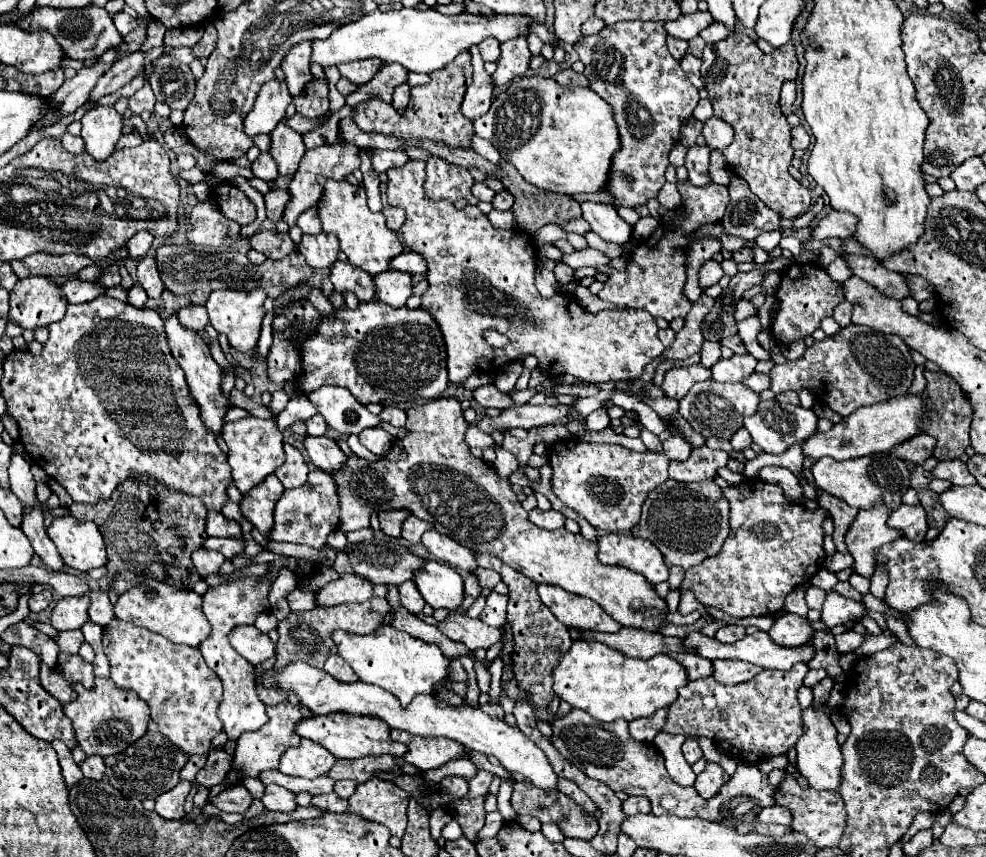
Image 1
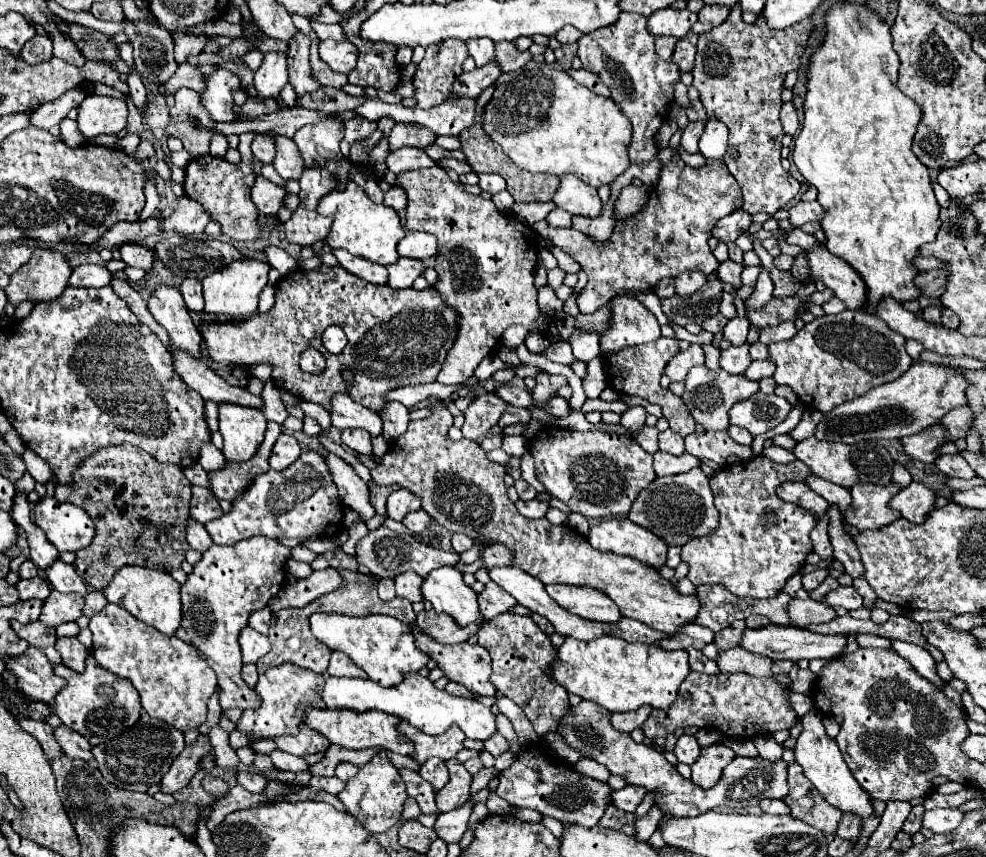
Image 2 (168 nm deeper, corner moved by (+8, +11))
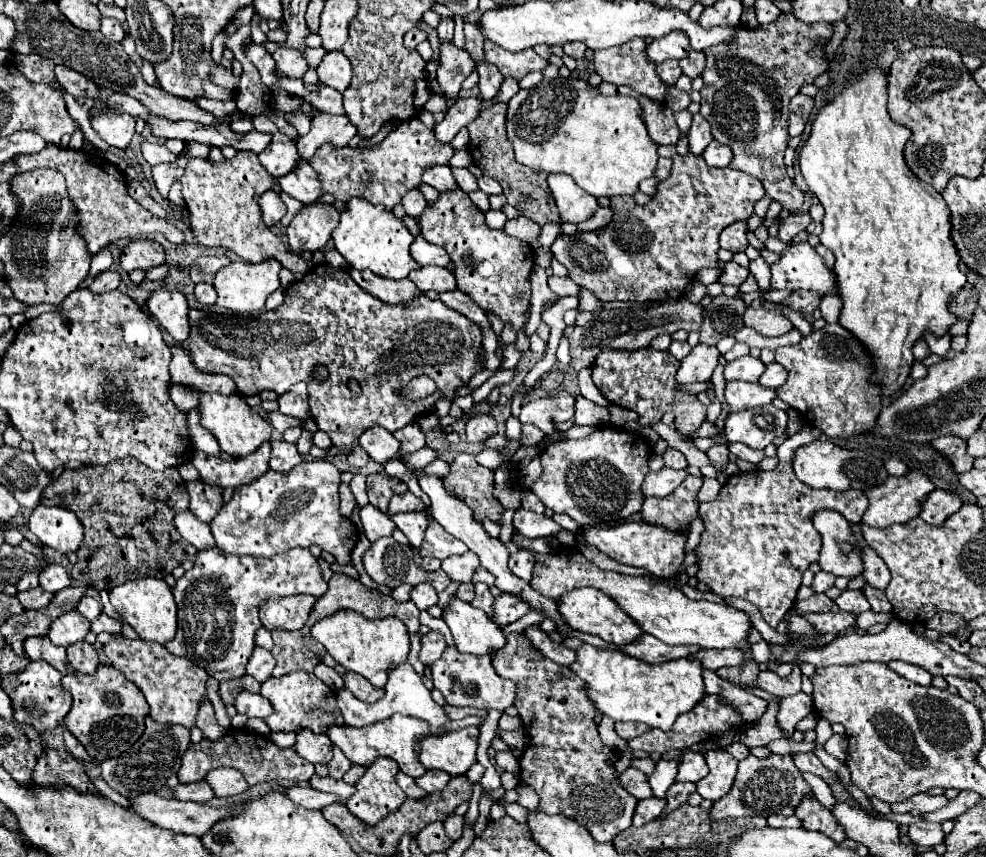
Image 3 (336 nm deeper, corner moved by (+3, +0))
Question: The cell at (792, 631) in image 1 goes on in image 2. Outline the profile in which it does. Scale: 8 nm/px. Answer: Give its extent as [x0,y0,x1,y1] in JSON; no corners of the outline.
[788,597,837,627]

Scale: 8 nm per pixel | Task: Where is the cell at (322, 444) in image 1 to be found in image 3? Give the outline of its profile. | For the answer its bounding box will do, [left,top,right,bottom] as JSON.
[360,504,394,542]

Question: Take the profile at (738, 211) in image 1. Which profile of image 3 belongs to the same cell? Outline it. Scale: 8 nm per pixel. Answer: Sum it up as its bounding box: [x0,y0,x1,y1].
[720,222,748,252]

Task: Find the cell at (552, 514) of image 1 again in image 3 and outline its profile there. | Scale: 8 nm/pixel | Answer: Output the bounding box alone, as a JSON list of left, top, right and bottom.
[514,508,560,538]

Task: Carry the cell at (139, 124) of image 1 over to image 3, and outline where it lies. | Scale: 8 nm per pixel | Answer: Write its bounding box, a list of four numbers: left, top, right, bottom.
[56,66,100,100]

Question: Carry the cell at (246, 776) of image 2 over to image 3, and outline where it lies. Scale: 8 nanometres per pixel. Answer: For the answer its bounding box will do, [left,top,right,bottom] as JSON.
[206,768,248,798]

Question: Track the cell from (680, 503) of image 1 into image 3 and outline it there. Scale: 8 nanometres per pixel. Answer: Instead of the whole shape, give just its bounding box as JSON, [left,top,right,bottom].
[640,476,702,532]

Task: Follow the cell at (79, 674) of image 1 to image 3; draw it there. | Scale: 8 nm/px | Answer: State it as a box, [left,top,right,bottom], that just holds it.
[66,642,98,674]

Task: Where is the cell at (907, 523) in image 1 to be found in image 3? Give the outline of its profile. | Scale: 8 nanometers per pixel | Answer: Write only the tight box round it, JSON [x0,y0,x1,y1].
[920,490,962,526]

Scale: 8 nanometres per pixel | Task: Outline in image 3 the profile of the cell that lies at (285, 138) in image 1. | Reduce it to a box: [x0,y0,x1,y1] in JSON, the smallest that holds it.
[278,160,322,204]

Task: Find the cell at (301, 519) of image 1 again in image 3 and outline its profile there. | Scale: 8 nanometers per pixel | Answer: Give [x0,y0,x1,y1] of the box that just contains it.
[210,460,358,564]

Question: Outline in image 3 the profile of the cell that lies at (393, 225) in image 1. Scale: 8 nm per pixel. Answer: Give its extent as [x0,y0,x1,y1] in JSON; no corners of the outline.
[402,190,426,218]

